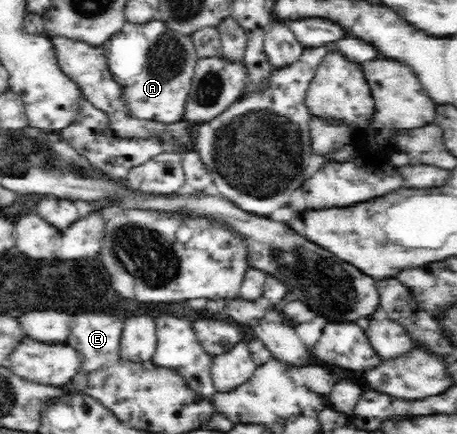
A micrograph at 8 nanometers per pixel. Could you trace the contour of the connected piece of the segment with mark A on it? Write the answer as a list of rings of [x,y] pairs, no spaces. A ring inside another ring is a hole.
[[[158,17],[144,24],[126,21],[119,32],[105,42],[105,47],[109,71],[123,86],[123,99],[127,101],[131,114],[160,122],[184,120],[199,59],[191,35],[182,35]]]

